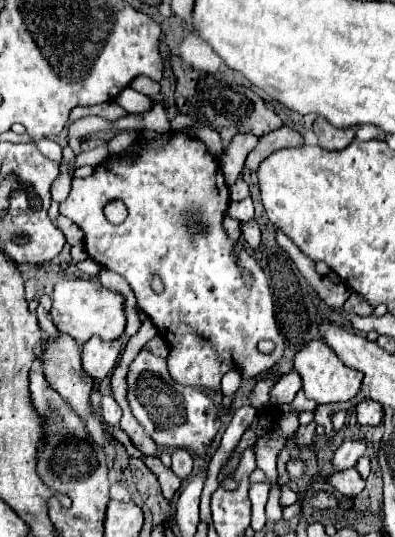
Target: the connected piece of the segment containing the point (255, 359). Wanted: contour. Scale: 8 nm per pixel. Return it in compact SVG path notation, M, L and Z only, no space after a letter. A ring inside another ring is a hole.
M172 132L170 134L170 140L166 146L162 148L150 148L148 144L144 144L142 140L136 144L136 152L134 154L120 154L120 156L110 156L106 164L100 164L96 166L94 174L88 176L88 178L72 178L72 192L70 196L60 204L60 214L72 218L82 230L84 230L84 248L86 252L90 254L92 260L96 260L98 264L102 264L104 268L108 270L114 270L118 272L120 276L126 278L126 282L130 284L130 288L134 290L134 296L138 300L138 308L148 314L152 318L152 322L156 324L158 328L158 334L168 342L170 346L170 356L168 356L168 370L170 370L170 376L180 382L180 384L188 384L188 386L198 386L198 388L208 388L208 390L218 390L220 388L220 378L232 368L232 370L238 370L242 374L242 378L252 378L264 370L270 370L280 358L282 358L282 352L284 352L284 338L278 330L278 324L276 324L276 316L274 316L274 302L272 302L272 292L270 292L270 286L268 286L268 280L264 276L264 272L258 268L256 260L244 250L244 244L242 240L238 244L232 244L222 228L222 218L224 218L224 212L228 208L228 186L224 182L224 176L222 176L222 168L220 164L214 160L214 156L208 152L208 148L204 146L202 140L196 140L196 138L190 138L182 132ZM120 198L126 208L128 208L128 216L122 224L112 224L108 222L108 218L104 216L104 206L110 202L110 200L116 200ZM238 252L238 258L242 260L242 264L236 264L232 254ZM244 270L248 270L252 274L252 284L246 286L244 282ZM152 272L160 274L162 276L162 282L164 282L164 292L162 294L156 294L152 288L150 288L150 276ZM260 340L272 340L276 346L270 354L262 354L256 344Z

